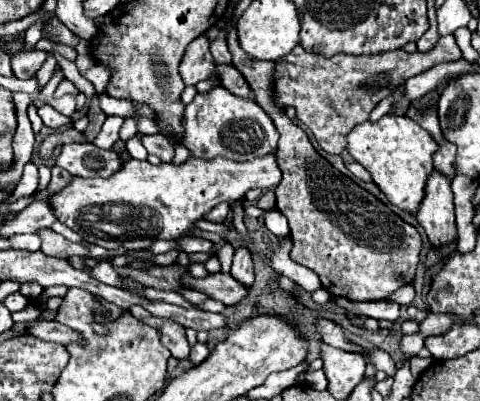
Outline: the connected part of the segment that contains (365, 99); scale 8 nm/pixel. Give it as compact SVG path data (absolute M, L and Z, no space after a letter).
M454 35L440 37L430 53L406 53L404 49L398 49L376 55L338 53L332 57L322 57L306 51L302 45L296 45L286 57L274 61L274 97L280 109L296 109L296 117L314 133L318 145L326 153L340 155L346 149L346 135L352 131L352 127L364 123L370 111L384 97L388 97L402 83L402 79L406 81L438 63L458 61L460 57L462 53L454 41Z

